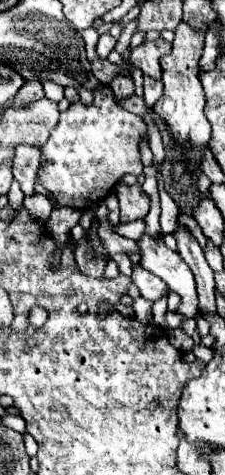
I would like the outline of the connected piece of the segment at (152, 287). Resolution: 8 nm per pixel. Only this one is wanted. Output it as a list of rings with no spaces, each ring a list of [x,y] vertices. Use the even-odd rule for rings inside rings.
[[[134,265],[134,271],[132,271],[132,281],[136,283],[136,287],[140,289],[142,297],[144,299],[150,299],[150,301],[158,301],[162,295],[168,293],[168,287],[162,279],[154,277],[150,271],[142,269],[140,265]]]

